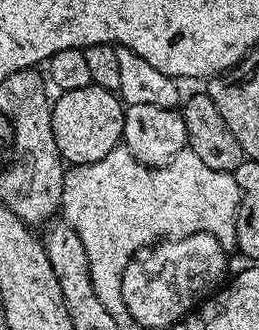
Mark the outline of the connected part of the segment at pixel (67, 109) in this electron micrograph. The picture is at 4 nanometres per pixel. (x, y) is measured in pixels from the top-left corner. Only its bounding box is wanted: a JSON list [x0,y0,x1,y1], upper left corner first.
[51,83,125,166]

